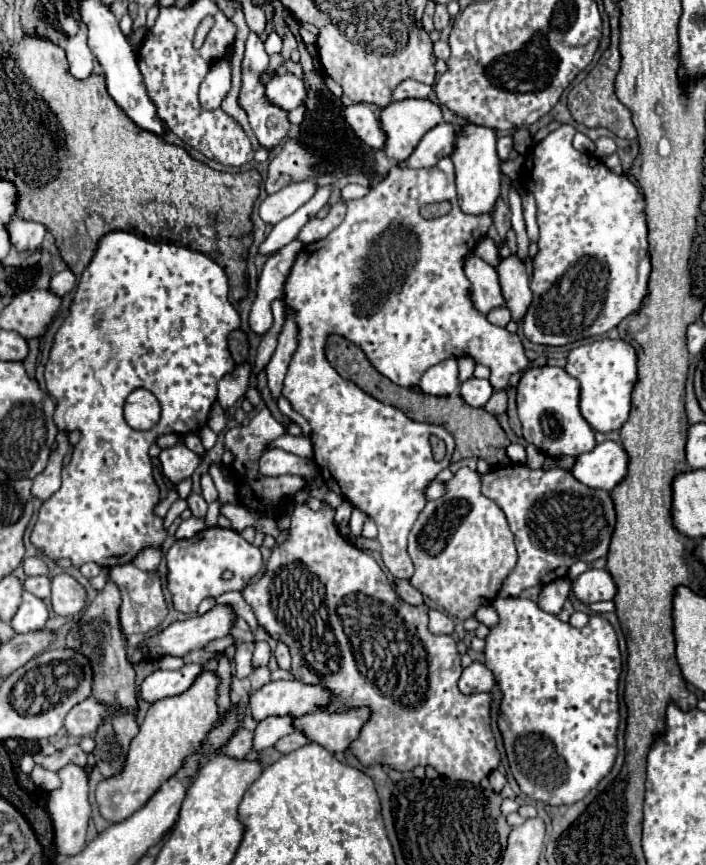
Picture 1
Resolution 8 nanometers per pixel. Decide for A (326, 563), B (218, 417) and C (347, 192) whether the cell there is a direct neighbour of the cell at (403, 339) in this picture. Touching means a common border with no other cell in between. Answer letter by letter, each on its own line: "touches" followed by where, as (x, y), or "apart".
A: touches (384, 568)
B: apart
C: touches (358, 197)

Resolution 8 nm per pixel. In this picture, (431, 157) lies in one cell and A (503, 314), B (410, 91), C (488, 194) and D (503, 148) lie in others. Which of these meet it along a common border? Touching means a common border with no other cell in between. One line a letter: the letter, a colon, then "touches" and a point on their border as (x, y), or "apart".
A: apart
B: apart
C: touches (453, 140)
D: apart

